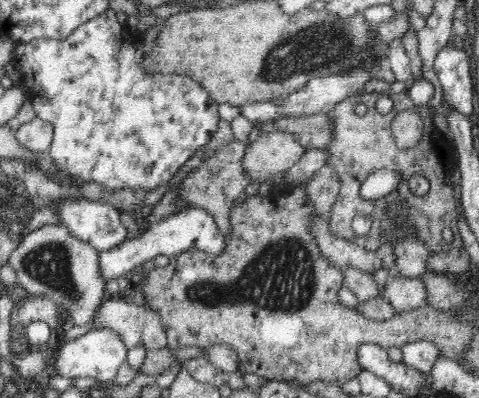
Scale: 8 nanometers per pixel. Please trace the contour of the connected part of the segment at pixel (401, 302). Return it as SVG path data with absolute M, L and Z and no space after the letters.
M394 274L386 282L386 287L379 291L397 312L416 310L424 305L426 288L418 278L408 279L401 274Z

